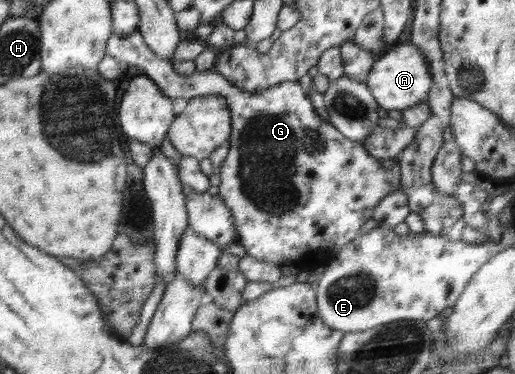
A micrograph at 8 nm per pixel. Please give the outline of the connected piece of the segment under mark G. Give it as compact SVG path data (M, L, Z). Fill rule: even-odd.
M138 32L130 35L110 35L110 37L108 37L108 42L106 43L106 55L116 58L116 60L127 62L129 65L136 65L143 68L144 74L158 85L158 88L164 95L170 98L186 98L186 100L190 101L192 98L210 96L210 94L216 94L216 96L224 98L225 104L228 106L232 124L228 141L230 150L228 155L226 155L224 162L222 162L221 170L219 172L221 182L218 194L222 197L222 201L226 203L228 209L230 209L230 213L232 213L232 217L234 217L234 229L236 229L236 236L239 238L239 244L246 249L247 255L249 256L256 257L277 266L295 264L298 265L301 270L313 270L318 268L318 266L325 266L330 260L336 257L335 255L348 244L352 238L355 238L360 231L360 226L372 218L372 210L378 206L378 202L380 202L384 196L388 196L390 192L394 192L394 190L401 188L401 167L399 161L396 159L378 159L374 157L374 155L370 155L361 142L355 142L354 140L345 138L336 130L336 128L334 128L334 126L331 126L329 122L322 120L316 113L314 104L310 101L309 95L304 91L304 88L302 88L299 81L281 82L260 93L247 93L232 85L226 77L222 76L221 73L218 73L217 71L213 71L213 69L204 72L196 71L194 74L190 74L190 76L184 76L178 74L173 69L172 63L157 56L157 54L145 44L143 36Z

